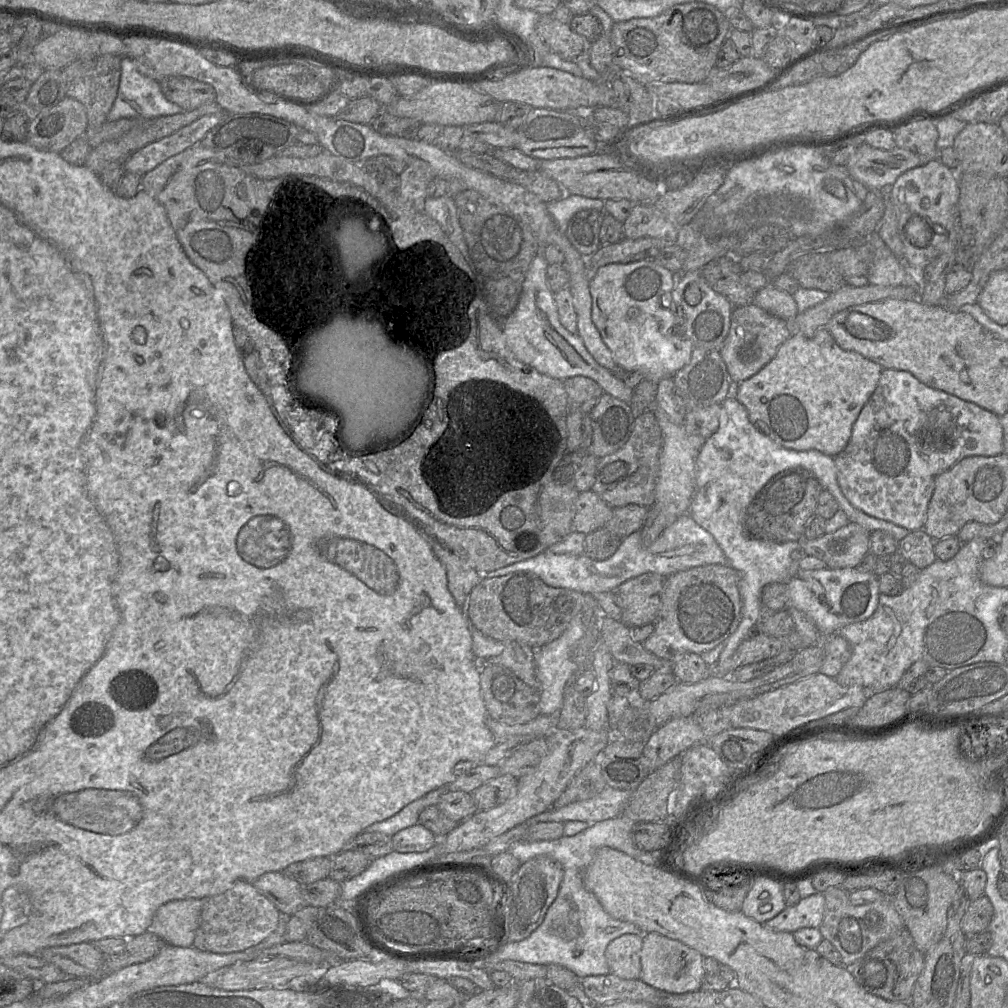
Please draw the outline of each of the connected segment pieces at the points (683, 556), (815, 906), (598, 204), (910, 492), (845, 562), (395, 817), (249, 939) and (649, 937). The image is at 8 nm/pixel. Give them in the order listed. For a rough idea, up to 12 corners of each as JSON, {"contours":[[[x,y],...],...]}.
{"contours":[[[686,513],[650,546],[641,531],[606,560],[544,551],[478,573],[531,572],[549,586],[597,595],[644,573],[669,576],[728,562]],[[821,892],[801,898],[763,925],[775,932],[819,928]],[[564,194],[546,203],[557,228],[565,233],[581,210],[604,213],[604,201]],[[883,369],[834,457],[848,501],[921,530],[935,479],[1003,453],[994,413]],[[848,522],[800,541],[828,568],[855,568],[869,551],[870,532]],[[434,789],[411,801],[387,819],[363,832],[391,837],[417,824],[419,814],[437,805],[442,789]],[[251,883],[205,897],[193,947],[265,940],[280,911]],[[644,933],[640,979],[671,994],[699,990],[698,951]]]}

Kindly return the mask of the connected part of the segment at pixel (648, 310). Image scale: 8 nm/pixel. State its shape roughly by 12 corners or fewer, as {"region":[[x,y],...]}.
{"region":[[653,260],[600,267],[591,318],[617,366],[657,383],[691,359]]}

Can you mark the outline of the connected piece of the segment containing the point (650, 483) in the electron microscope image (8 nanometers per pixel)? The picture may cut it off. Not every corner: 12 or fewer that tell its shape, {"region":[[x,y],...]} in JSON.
{"region":[[654,412],[599,458],[591,490],[613,509],[653,506],[662,443]]}

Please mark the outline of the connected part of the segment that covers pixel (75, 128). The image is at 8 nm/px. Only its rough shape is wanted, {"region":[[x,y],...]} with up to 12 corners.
{"region":[[66,96],[28,121],[24,141],[61,153],[85,135],[84,105]]}

